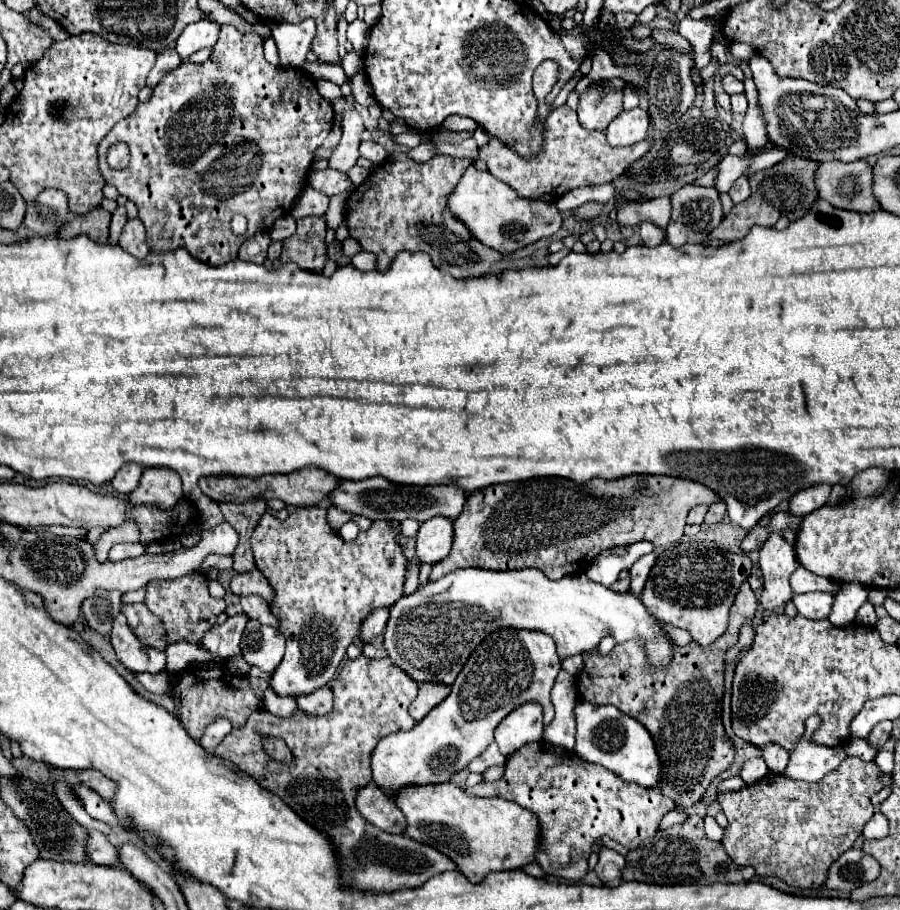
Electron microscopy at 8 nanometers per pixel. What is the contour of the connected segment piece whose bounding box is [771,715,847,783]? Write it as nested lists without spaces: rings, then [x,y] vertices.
[[[811,715],[805,722],[805,738],[797,744],[795,752],[789,758],[789,764],[783,772],[771,772],[779,776],[787,776],[793,780],[805,780],[805,782],[817,783],[825,774],[835,770],[841,760],[845,760],[843,748],[825,748],[811,744],[813,731],[809,727],[819,727],[821,719],[818,715]]]

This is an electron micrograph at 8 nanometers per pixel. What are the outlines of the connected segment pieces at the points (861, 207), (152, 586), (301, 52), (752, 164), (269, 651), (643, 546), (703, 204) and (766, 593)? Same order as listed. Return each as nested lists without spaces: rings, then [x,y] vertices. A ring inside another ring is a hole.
[[[865,160],[819,164],[817,190],[823,200],[841,210],[875,212],[881,210],[873,194],[873,166]]]
[[[191,572],[177,580],[149,582],[145,604],[155,616],[161,616],[165,628],[169,630],[169,644],[177,640],[187,640],[197,644],[201,636],[217,622],[217,616],[225,612],[225,600],[217,600],[209,594],[207,576],[203,576],[201,572]]]
[[[308,18],[299,24],[277,24],[273,28],[273,40],[279,48],[281,66],[301,68],[316,32],[316,23]]]
[[[771,148],[759,156],[725,156],[719,164],[719,174],[717,174],[717,190],[727,192],[731,184],[739,176],[751,178],[755,172],[771,168],[773,164],[781,162],[785,158],[785,152],[777,152],[777,148]]]
[[[249,620],[239,648],[247,664],[257,666],[265,674],[273,674],[285,652],[285,638],[277,628]]]
[[[635,542],[633,546],[625,546],[625,548],[611,548],[601,552],[601,556],[597,556],[593,560],[593,564],[587,568],[587,576],[603,586],[611,586],[617,578],[621,570],[629,570],[635,560],[639,560],[641,556],[649,554],[655,546],[649,542]]]
[[[683,186],[673,196],[673,216],[667,226],[667,242],[681,248],[685,244],[701,244],[707,234],[717,228],[723,220],[723,210],[719,202],[719,194],[715,188],[703,188],[703,186]]]
[[[771,532],[759,550],[759,566],[763,572],[763,594],[759,598],[765,610],[775,606],[783,606],[793,598],[793,590],[789,586],[789,576],[799,566],[795,548],[783,540],[779,532]]]

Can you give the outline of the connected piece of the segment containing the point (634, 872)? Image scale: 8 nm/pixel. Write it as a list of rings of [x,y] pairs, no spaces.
[[[691,816],[689,822],[659,830],[653,838],[643,840],[635,850],[631,850],[627,854],[623,880],[637,880],[647,884],[739,884],[749,882],[753,874],[755,870],[751,866],[733,864],[719,842],[707,840],[701,816]]]

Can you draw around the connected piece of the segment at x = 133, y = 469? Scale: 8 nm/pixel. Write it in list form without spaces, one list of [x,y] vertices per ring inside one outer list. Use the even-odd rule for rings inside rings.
[[[125,464],[125,466],[119,468],[119,472],[111,480],[111,484],[119,494],[131,494],[139,484],[141,474],[143,474],[141,464]]]

